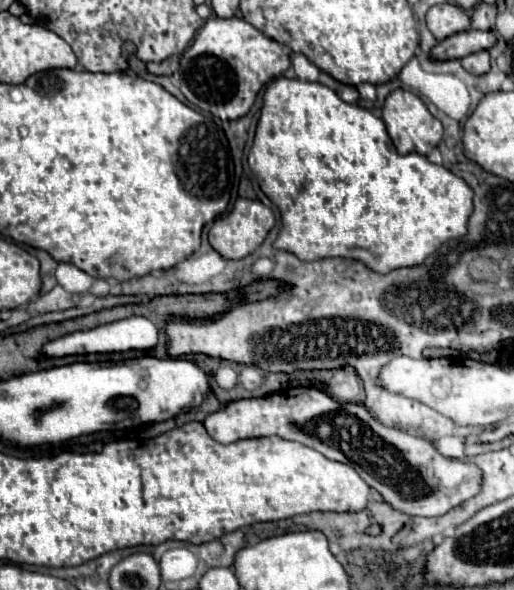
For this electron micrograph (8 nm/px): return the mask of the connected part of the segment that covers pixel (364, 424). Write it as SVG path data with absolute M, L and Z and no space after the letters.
M293 387L283 393L233 401L205 419L205 429L219 443L279 435L321 451L327 459L353 465L363 481L377 489L397 511L421 517L439 517L473 497L481 489L479 467L453 461L435 451L421 437L377 423L375 417L357 403L337 403L315 387Z

